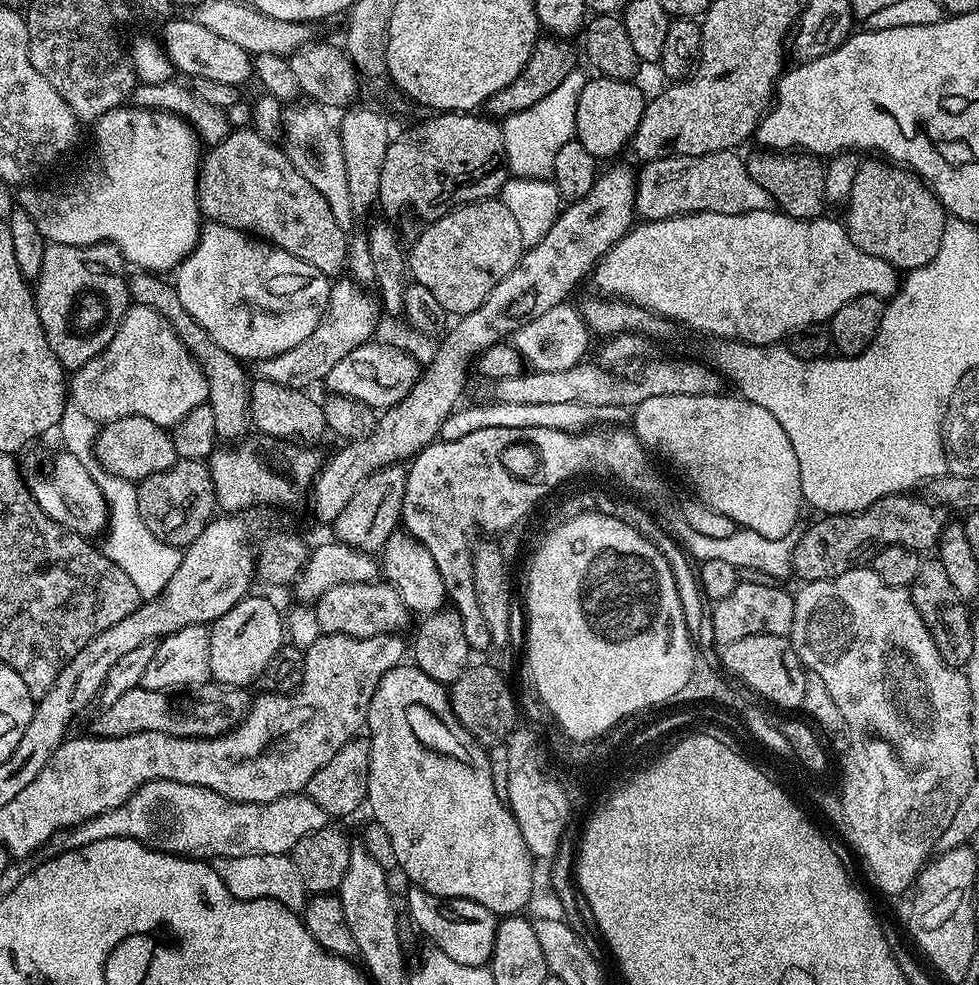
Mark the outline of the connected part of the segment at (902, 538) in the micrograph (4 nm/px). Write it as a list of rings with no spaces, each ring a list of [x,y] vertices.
[[[896,493],[872,503],[865,512],[821,517],[795,543],[793,573],[805,583],[826,581],[853,568],[869,565],[878,551],[886,546],[898,544],[919,552],[926,552],[931,547],[933,549],[948,523],[948,512],[943,505],[924,500],[916,497],[916,494]]]

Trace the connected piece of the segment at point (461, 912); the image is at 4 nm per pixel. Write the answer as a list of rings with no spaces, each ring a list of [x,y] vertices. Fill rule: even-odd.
[[[415,886],[409,887],[408,916],[416,928],[435,948],[442,950],[446,958],[462,962],[462,966],[483,968],[491,961],[494,950],[494,934],[498,917],[486,906],[473,900],[459,900],[453,896],[435,896]]]

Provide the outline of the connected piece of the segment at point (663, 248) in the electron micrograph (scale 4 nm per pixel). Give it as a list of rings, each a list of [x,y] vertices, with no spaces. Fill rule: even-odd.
[[[758,210],[746,214],[690,212],[682,216],[667,216],[664,220],[640,222],[629,228],[628,233],[596,264],[594,276],[596,274],[596,288],[600,291],[597,293],[668,317],[669,314],[678,314],[680,280],[700,280],[700,276],[694,276],[700,272],[712,272],[714,278],[722,278],[722,270],[730,270],[730,280],[742,280],[742,302],[738,304],[732,300],[730,304],[730,296],[726,294],[728,300],[722,304],[722,312],[718,312],[726,320],[716,322],[714,326],[712,318],[712,324],[706,324],[708,329],[703,335],[741,340],[747,344],[778,344],[811,324],[831,321],[833,314],[854,298],[891,298],[902,283],[901,273],[895,266],[854,246],[847,227],[841,221],[839,224],[828,219],[799,220],[779,210]]]

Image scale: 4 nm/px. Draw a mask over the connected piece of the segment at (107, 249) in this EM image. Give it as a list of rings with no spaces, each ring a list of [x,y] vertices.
[[[49,243],[43,255],[42,270],[34,282],[34,295],[38,318],[50,342],[50,350],[66,370],[86,366],[90,358],[102,354],[109,340],[118,330],[122,318],[130,307],[126,261],[116,244],[53,244]]]

